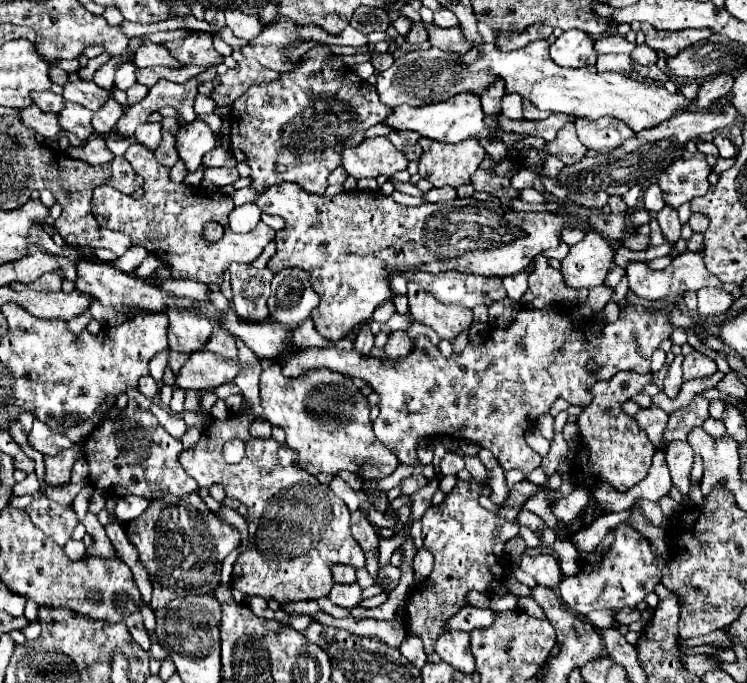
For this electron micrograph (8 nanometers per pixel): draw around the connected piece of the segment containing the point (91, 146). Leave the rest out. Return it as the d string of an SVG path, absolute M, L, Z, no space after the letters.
M92 138L86 142L86 146L68 146L66 156L86 160L88 164L106 164L114 158L114 154L106 148L104 138Z

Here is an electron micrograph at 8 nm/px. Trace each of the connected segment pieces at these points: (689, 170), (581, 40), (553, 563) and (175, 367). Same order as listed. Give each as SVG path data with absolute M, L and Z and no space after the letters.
M684 152L658 176L658 184L664 192L666 204L670 204L672 208L680 208L684 202L690 202L696 196L704 196L710 188L710 172L712 168L708 166L704 154Z
M566 30L556 42L550 46L550 58L568 68L594 66L596 52L592 48L592 38L582 30Z
M522 554L520 558L520 568L524 572L528 572L530 576L534 576L534 580L542 586L548 586L548 588L554 588L560 580L562 580L562 574L560 574L560 564L554 556L550 554Z
M170 352L170 360L168 360L170 370L172 370L174 374L180 372L180 368L186 364L188 356L190 356L190 354L186 354L186 352Z

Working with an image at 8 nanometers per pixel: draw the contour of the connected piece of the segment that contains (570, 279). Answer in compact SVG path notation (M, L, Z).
M586 232L586 238L574 244L562 260L560 272L564 284L572 288L602 286L614 258L614 246L608 244L598 232Z

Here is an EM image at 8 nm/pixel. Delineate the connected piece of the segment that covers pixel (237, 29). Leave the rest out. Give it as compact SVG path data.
M226 10L226 24L232 28L234 36L238 38L244 38L244 40L254 40L260 30L262 30L262 24L258 22L256 16L248 16L248 14L242 14L238 10Z

